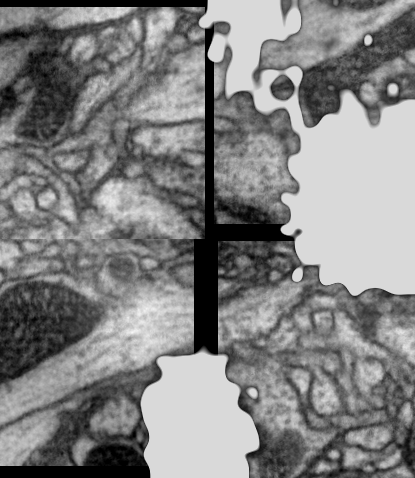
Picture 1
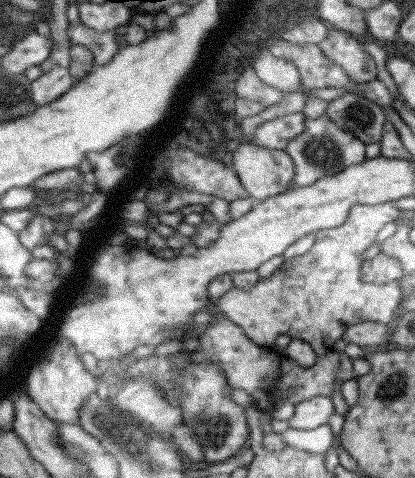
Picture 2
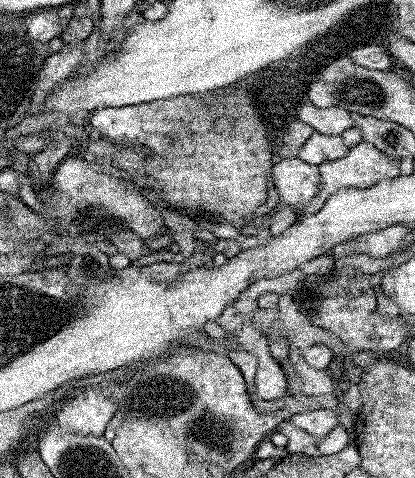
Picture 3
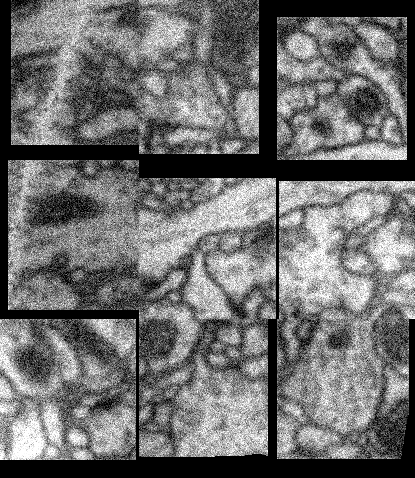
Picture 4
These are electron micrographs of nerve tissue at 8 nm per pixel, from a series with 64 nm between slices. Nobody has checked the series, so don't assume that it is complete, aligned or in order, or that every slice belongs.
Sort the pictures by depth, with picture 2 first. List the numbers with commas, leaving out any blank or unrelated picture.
2, 4, 3, 1

